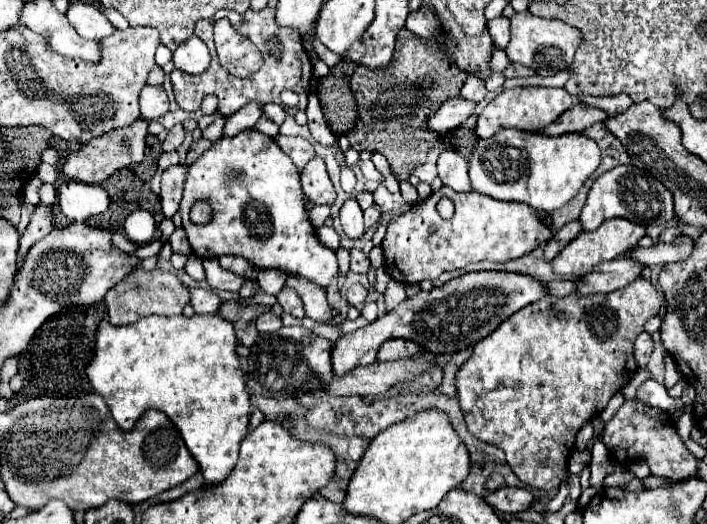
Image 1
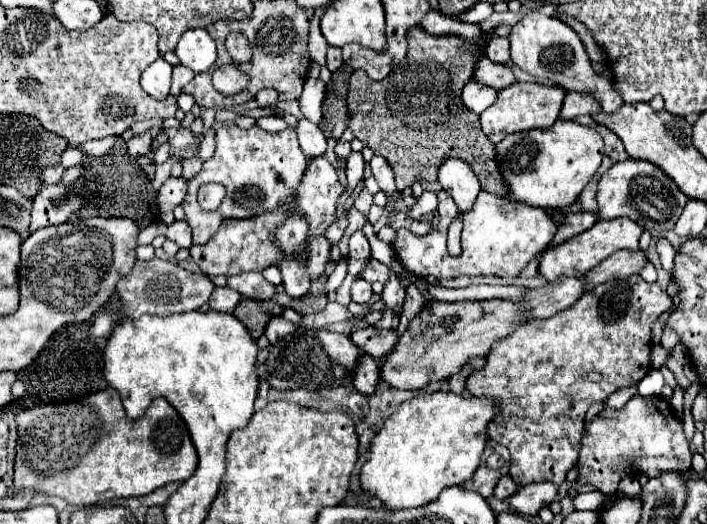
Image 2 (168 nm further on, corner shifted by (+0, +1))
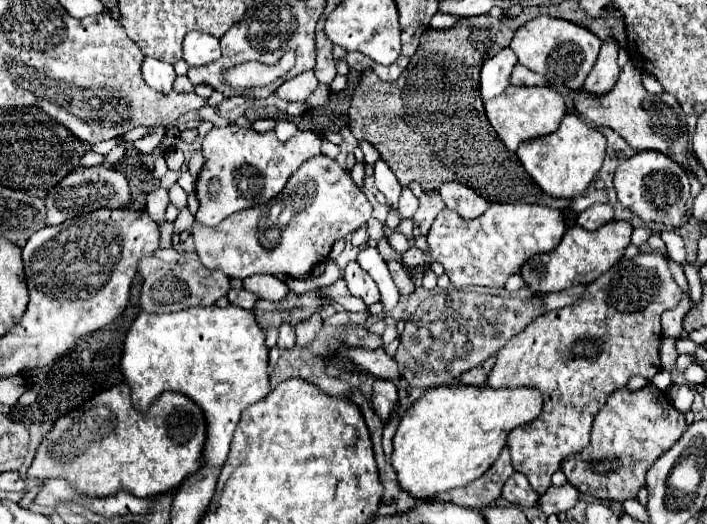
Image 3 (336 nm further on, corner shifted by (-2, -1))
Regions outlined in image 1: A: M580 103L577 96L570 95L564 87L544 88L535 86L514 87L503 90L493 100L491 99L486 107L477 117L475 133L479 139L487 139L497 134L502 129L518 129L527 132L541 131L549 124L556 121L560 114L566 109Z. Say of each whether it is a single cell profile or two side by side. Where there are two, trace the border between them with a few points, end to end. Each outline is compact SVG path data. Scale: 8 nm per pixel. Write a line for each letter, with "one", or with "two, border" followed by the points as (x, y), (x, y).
A: one

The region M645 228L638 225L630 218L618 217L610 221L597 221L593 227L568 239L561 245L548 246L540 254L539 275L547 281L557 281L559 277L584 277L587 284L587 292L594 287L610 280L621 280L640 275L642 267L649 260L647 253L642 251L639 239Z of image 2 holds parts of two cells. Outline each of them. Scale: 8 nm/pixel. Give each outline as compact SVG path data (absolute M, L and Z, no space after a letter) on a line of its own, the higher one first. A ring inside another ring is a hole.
M618 217L610 221L597 221L593 227L576 235L573 239L568 239L561 245L554 247L548 246L540 254L539 275L546 278L547 281L557 281L559 277L584 277L586 273L594 269L594 266L611 257L613 253L620 250L631 250L637 252L641 250L639 239L644 233L645 228L638 225L630 218Z
M620 250L613 253L611 257L594 266L594 269L586 273L584 281L587 284L587 292L594 287L610 280L621 280L640 275L642 267L649 260L647 253L642 250L631 252L631 250Z

